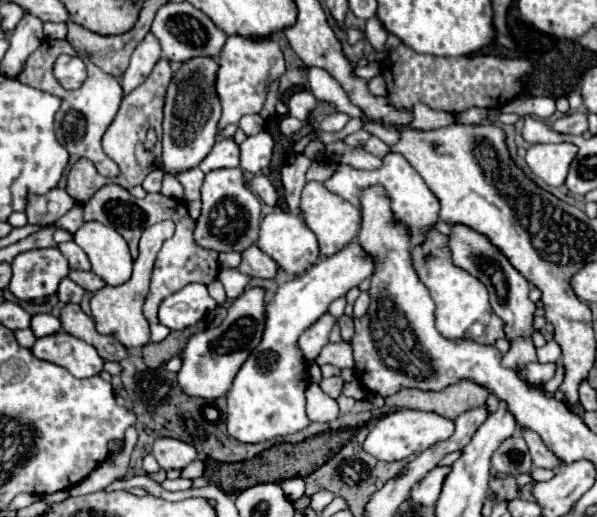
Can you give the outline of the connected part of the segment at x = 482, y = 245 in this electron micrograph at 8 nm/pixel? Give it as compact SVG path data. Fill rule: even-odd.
M452 225L450 229L452 229L452 233L450 233L448 245L452 251L452 261L460 269L478 277L488 287L490 305L492 305L494 313L504 321L506 341L510 343L508 353L504 353L504 365L508 365L508 369L520 373L520 369L524 365L536 361L536 347L532 343L532 335L534 335L532 319L534 319L536 305L528 297L530 283L510 265L510 261L484 235L472 231L466 225Z

